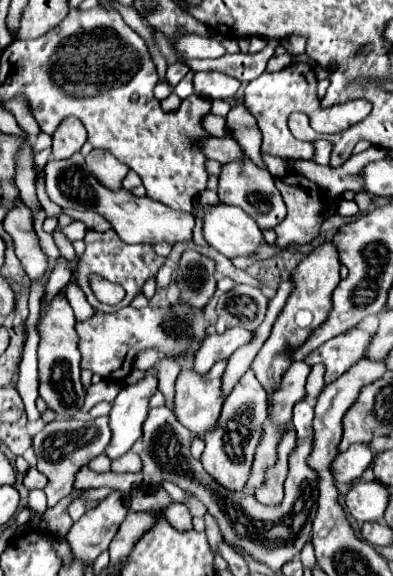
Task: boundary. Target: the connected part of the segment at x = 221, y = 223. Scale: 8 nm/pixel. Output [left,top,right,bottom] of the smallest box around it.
[204,206,264,258]

